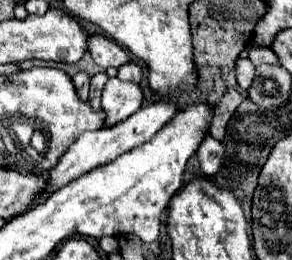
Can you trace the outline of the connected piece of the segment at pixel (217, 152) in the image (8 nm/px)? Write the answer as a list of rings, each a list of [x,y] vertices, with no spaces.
[[[206,135],[196,151],[196,157],[200,161],[200,169],[204,175],[216,175],[216,171],[220,169],[220,161],[224,157],[224,147],[220,141]]]

